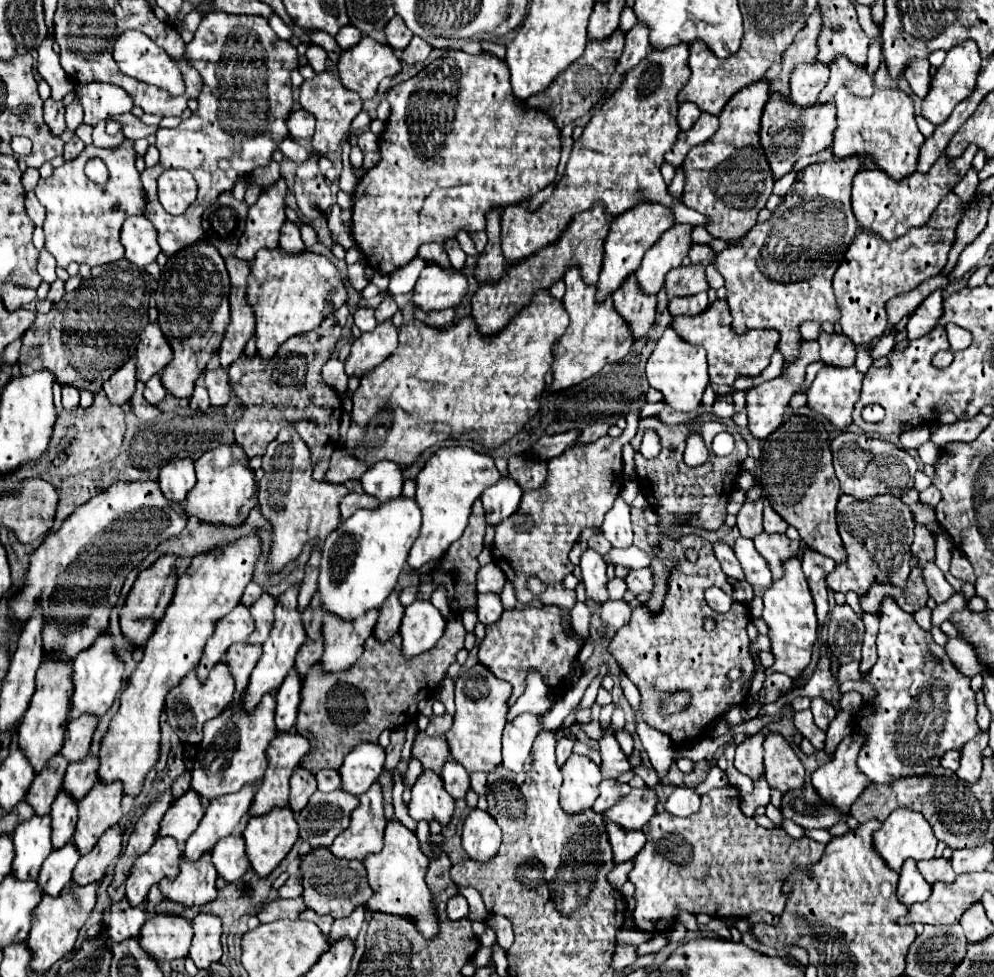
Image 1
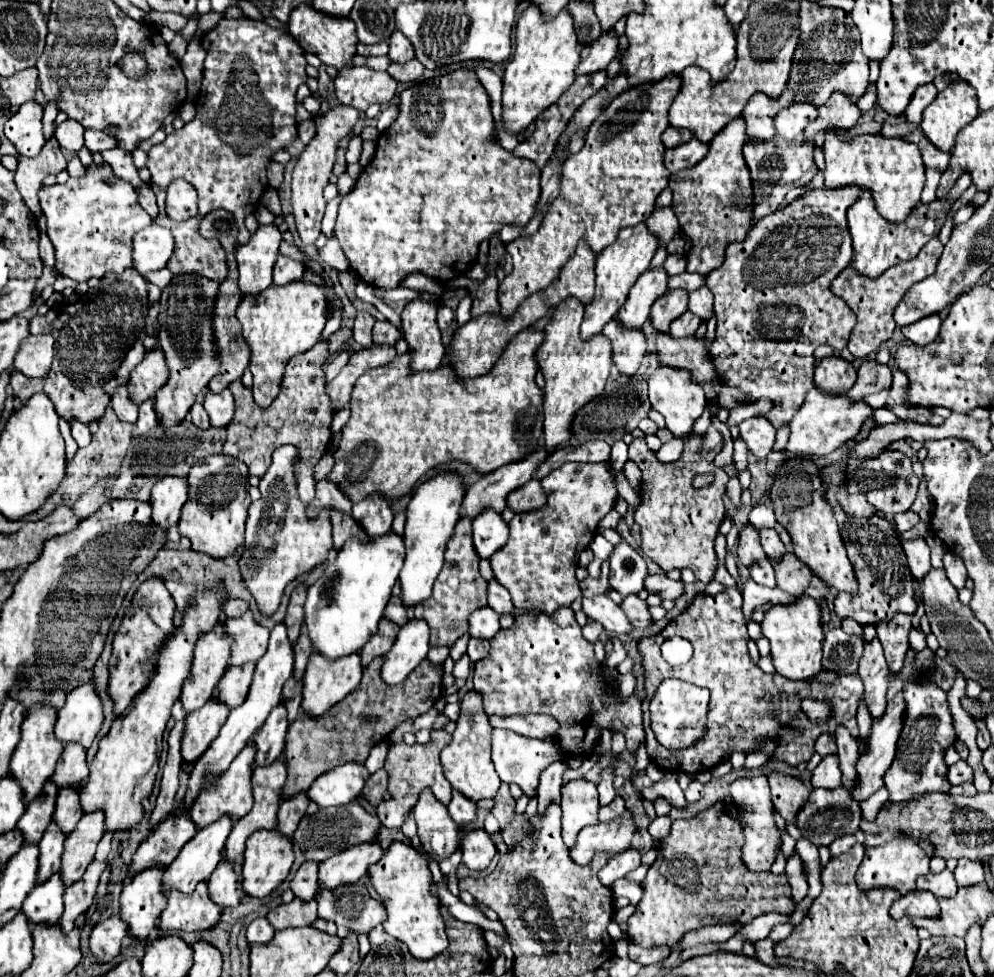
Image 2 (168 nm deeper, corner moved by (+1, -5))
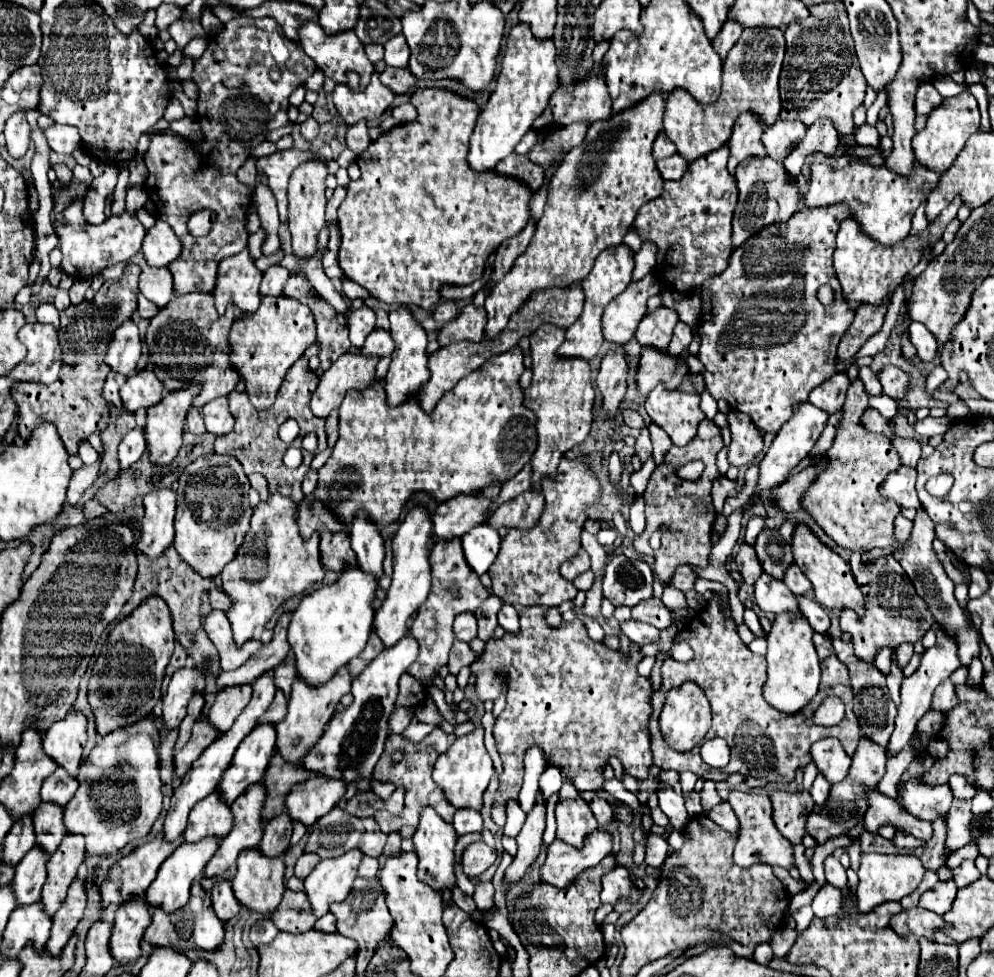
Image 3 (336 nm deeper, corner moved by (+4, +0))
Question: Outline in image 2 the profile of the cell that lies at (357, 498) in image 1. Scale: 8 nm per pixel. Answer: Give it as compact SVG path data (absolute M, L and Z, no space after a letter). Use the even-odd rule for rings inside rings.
M340 512L330 514L332 520L332 540L334 540L334 550L340 550L344 542L352 536L362 540L362 528L352 520L352 516L344 516Z

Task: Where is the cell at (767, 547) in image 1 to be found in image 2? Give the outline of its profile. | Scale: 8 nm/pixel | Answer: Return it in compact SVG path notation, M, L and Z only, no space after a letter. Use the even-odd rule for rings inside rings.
M788 552L782 562L774 564L776 570L776 580L778 580L778 588L786 590L792 596L802 596L812 580L812 572L810 568L800 562L792 552Z

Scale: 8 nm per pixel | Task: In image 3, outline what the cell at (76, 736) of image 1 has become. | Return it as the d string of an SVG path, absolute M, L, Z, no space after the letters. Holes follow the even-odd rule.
M57 767L57 771L43 781L41 799L53 801L53 803L65 807L71 801L71 797L75 795L77 787L79 787L79 781L73 775L69 775L63 767Z

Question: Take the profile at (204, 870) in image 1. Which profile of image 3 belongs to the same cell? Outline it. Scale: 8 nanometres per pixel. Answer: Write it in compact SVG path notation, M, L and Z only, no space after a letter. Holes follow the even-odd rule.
M195 881L191 885L191 897L189 897L187 905L183 905L181 909L177 909L173 913L163 911L163 907L153 907L151 917L153 917L153 923L147 927L145 937L143 937L151 945L157 945L157 947L167 945L167 947L173 947L179 951L183 951L187 947L199 947L199 949L211 951L211 949L219 947L219 943L223 943L223 921L215 915L211 899L199 881Z

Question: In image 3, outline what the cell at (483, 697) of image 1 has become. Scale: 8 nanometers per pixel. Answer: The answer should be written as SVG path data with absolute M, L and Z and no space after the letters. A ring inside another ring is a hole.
M475 727L475 731L457 737L455 743L439 755L435 769L433 769L433 779L435 783L445 791L447 799L455 807L471 807L471 809L481 809L483 805L483 793L493 777L493 763L491 757L483 745L483 727Z

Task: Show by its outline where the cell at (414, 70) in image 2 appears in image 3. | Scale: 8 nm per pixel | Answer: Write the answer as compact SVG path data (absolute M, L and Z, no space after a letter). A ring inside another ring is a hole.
M385 67L381 73L381 83L391 87L395 93L405 93L415 87L415 75L409 69L395 69L395 67Z

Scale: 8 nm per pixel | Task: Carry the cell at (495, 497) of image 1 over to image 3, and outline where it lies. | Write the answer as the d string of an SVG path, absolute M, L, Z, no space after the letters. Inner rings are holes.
M479 523L477 527L473 527L463 535L461 543L463 543L465 559L471 565L471 569L477 575L483 575L499 553L501 537L497 529L491 527L489 523Z

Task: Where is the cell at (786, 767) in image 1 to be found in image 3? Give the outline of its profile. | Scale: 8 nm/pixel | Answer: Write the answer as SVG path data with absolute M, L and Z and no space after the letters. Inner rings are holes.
M773 791L773 821L783 837L791 843L799 843L805 835L805 819L807 811L815 805L809 791Z

